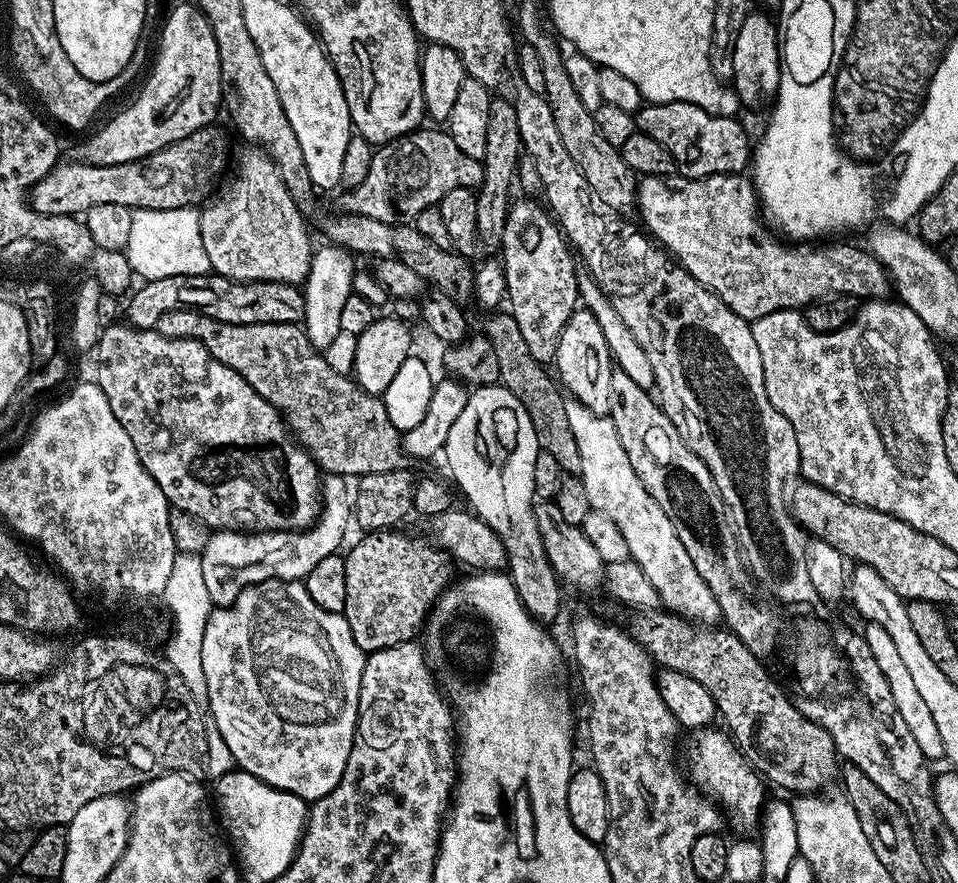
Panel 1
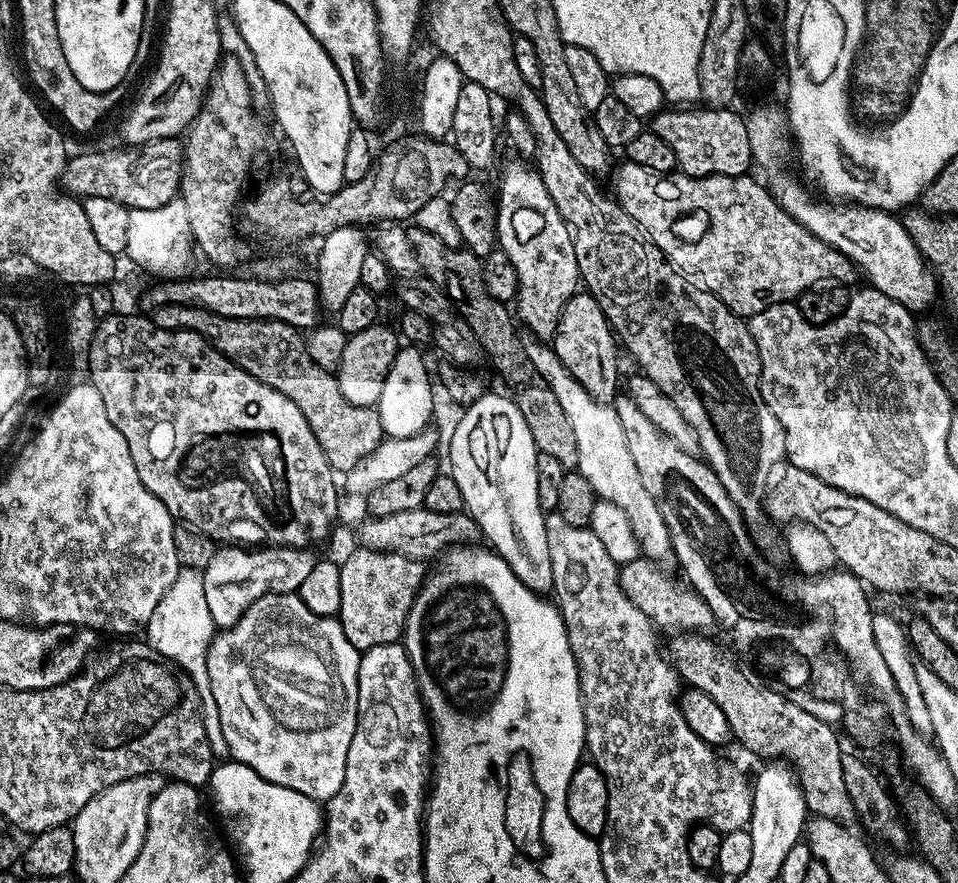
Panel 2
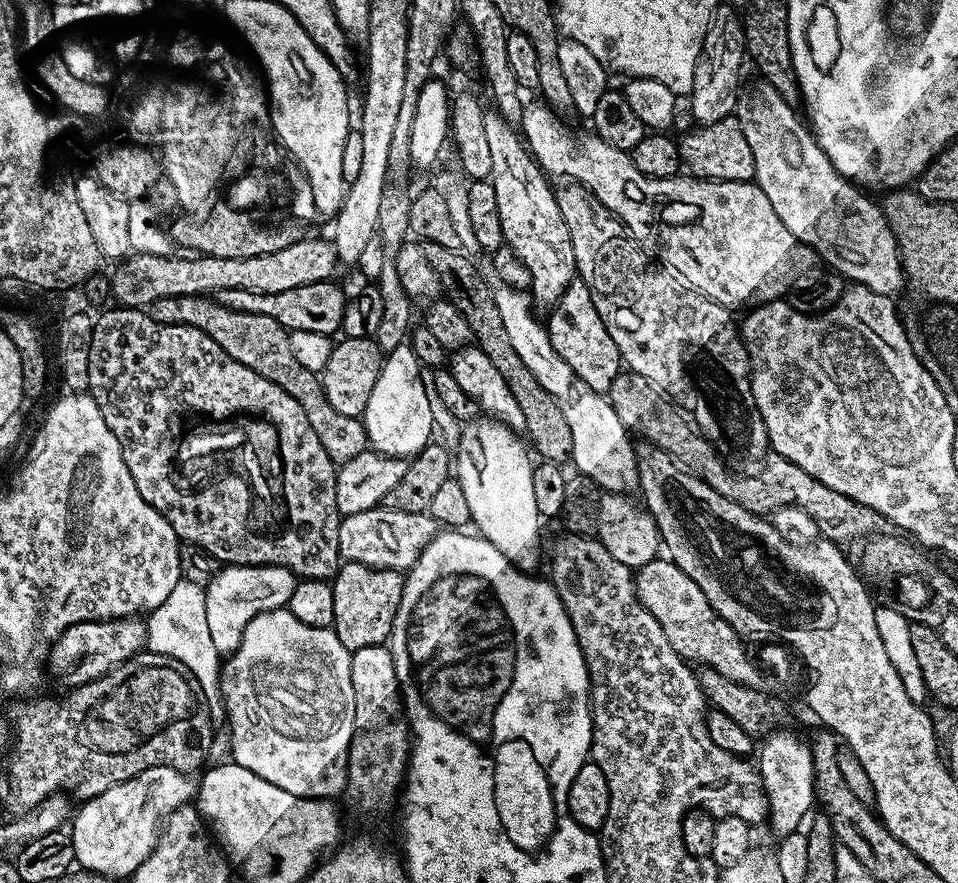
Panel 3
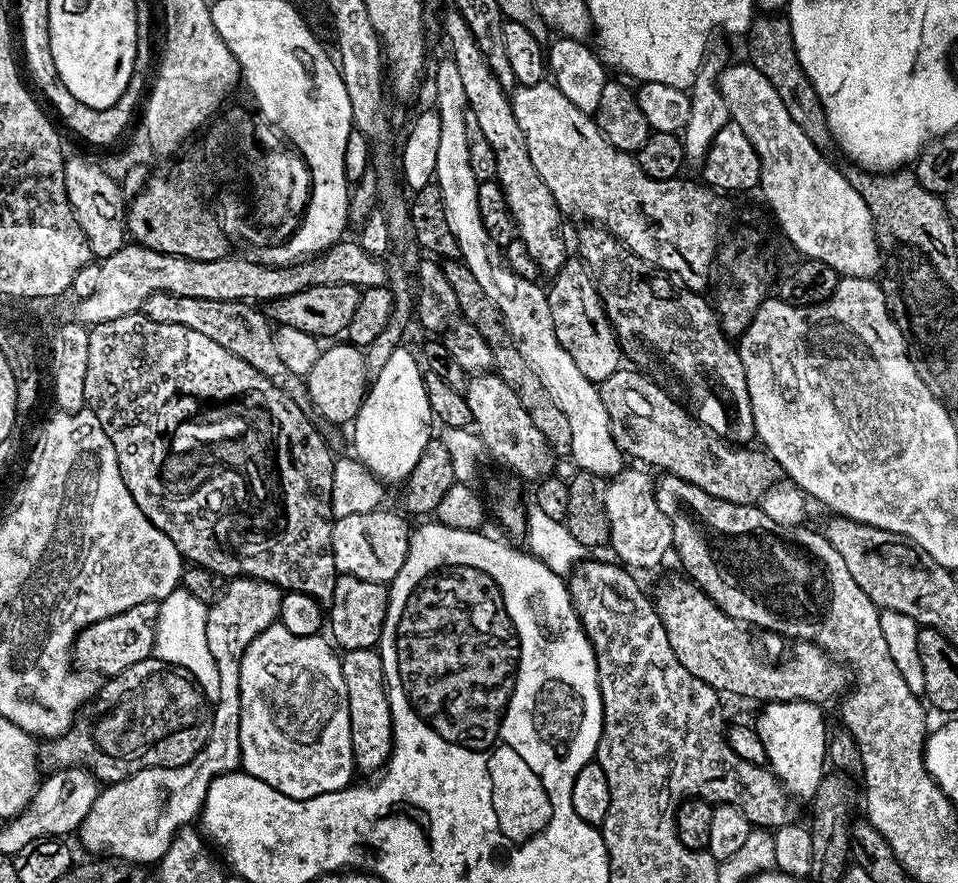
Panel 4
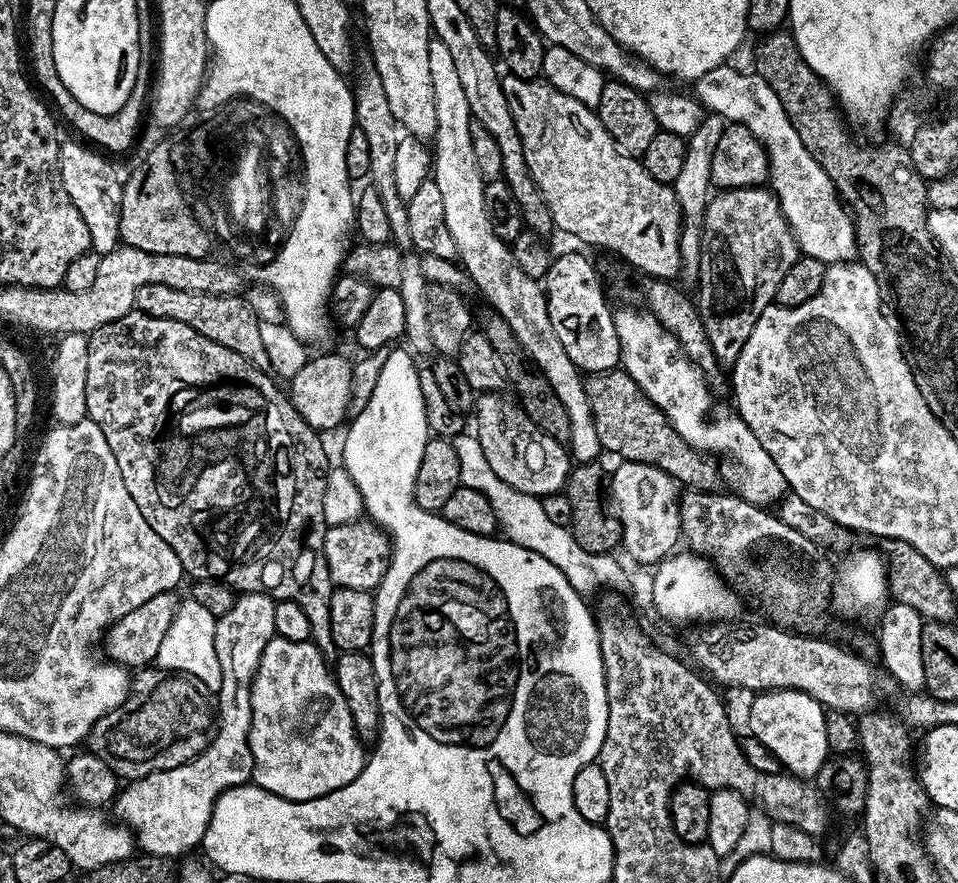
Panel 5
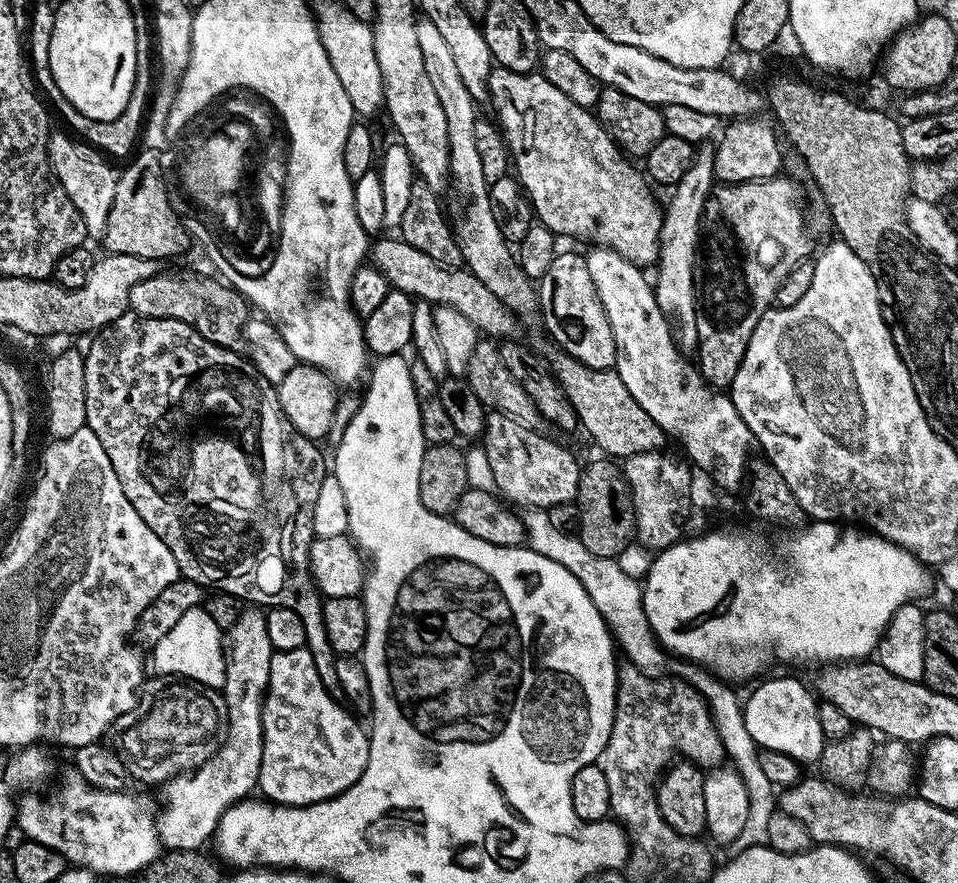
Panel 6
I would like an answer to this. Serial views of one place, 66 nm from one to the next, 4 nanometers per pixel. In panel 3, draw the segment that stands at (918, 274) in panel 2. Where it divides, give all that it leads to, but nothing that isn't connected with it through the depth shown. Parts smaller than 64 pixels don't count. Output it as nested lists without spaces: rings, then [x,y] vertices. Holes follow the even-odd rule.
[[[757,82],[749,88],[748,85],[741,87],[734,115],[754,154],[754,183],[760,187],[762,194],[766,194],[766,198],[770,198],[770,206],[774,206],[774,214],[782,218],[786,230],[790,230],[790,234],[794,234],[794,238],[803,244],[809,244],[817,257],[828,263],[825,265],[829,269],[835,270],[853,285],[869,288],[889,298],[895,297],[895,292],[899,293],[906,281],[904,268],[900,264],[900,251],[884,217],[883,207],[877,201],[875,204],[868,197],[871,195],[865,194],[852,181],[840,176],[838,170],[834,170],[809,125],[796,117],[796,111],[793,105],[786,103],[782,94],[778,94],[778,90],[774,90],[774,86]]]

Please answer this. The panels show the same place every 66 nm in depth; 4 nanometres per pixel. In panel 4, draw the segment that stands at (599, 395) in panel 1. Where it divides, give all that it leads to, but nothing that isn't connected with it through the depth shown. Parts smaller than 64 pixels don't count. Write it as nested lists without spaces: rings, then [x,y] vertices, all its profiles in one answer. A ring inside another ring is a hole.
[[[569,258],[554,273],[551,280],[552,285],[547,285],[546,291],[550,302],[550,314],[554,318],[554,334],[558,334],[558,342],[562,342],[566,354],[570,354],[570,358],[574,358],[578,370],[582,370],[582,374],[586,374],[586,378],[590,378],[594,382],[601,382],[609,378],[610,374],[614,374],[621,367],[620,347],[622,344],[616,333],[612,331],[612,324],[608,321],[604,304],[600,301],[596,284],[588,273],[588,267],[579,258]]]

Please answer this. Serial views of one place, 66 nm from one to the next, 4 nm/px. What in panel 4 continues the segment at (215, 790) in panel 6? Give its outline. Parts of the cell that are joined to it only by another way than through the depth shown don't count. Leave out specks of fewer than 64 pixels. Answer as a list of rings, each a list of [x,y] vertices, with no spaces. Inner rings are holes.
[[[232,578],[227,581],[228,589],[221,591],[212,601],[208,609],[206,622],[206,641],[210,646],[211,657],[218,670],[218,681],[221,683],[221,692],[214,702],[212,710],[212,729],[210,738],[203,750],[188,764],[177,768],[147,768],[138,770],[138,774],[127,776],[117,784],[108,784],[101,787],[97,800],[86,818],[80,824],[78,837],[88,848],[93,848],[96,854],[107,854],[120,862],[138,864],[141,866],[159,865],[160,859],[170,850],[172,840],[181,828],[191,825],[192,819],[201,815],[206,790],[216,776],[227,772],[235,772],[240,768],[240,663],[254,638],[262,634],[262,630],[277,623],[280,615],[281,589],[270,580],[255,578]]]

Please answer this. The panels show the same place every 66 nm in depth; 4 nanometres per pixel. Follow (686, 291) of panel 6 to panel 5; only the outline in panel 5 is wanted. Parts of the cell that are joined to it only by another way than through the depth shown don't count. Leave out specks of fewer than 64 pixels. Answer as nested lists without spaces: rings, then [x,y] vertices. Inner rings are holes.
[[[715,114],[705,115],[704,121],[691,136],[687,137],[686,163],[678,174],[675,182],[676,200],[680,204],[680,218],[682,227],[680,229],[680,262],[686,273],[697,271],[700,263],[700,234],[704,226],[704,212],[708,208],[710,193],[714,185],[710,178],[710,162],[714,162],[714,150],[718,150],[718,142],[722,138],[726,122],[722,117]]]

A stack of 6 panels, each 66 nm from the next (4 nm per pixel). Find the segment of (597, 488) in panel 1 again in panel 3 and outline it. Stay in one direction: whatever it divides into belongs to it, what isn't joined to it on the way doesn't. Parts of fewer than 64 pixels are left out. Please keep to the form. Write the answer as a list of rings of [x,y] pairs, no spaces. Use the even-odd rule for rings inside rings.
[[[508,284],[493,287],[494,302],[498,302],[498,315],[506,325],[506,335],[514,345],[518,358],[526,362],[526,367],[538,382],[558,402],[562,415],[570,426],[570,434],[574,434],[571,463],[576,464],[575,471],[582,476],[588,476],[596,483],[596,487],[605,493],[627,493],[627,488],[635,489],[640,479],[640,469],[636,459],[636,448],[632,444],[633,437],[615,413],[609,397],[602,392],[590,390],[562,358],[558,358],[558,350],[548,337],[548,329],[535,316],[534,301],[527,291],[511,288]]]

